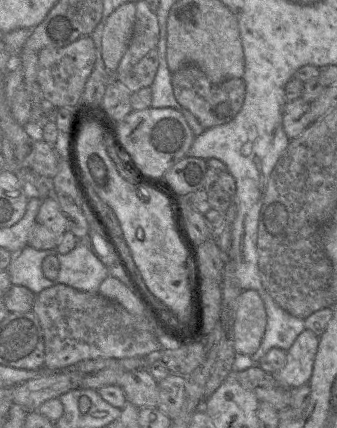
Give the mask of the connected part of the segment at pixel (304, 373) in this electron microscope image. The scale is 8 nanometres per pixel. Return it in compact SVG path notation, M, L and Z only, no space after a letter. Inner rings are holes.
M304 329L286 352L285 365L277 373L271 374L291 388L309 383L318 346L319 337Z

